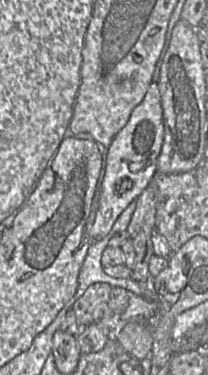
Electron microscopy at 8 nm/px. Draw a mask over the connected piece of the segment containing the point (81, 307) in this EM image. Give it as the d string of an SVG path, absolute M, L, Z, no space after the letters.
M94 283L87 287L84 293L74 298L71 309L80 326L86 326L99 321L108 308L112 286L108 283Z

